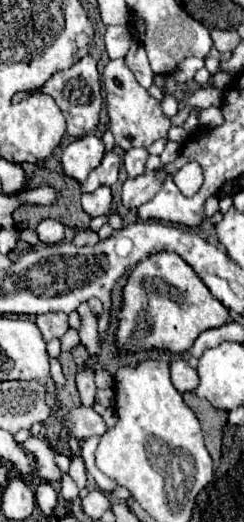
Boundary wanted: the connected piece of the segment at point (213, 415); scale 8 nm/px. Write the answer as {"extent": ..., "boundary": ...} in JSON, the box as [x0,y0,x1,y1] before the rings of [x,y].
{"extent":[183,392,227,460],"boundary":[[[185,392],[183,400],[197,414],[197,418],[201,422],[205,446],[207,446],[211,458],[219,460],[219,456],[221,456],[221,436],[223,436],[223,428],[227,424],[227,412],[213,408],[207,400],[195,396],[193,392]]]}

